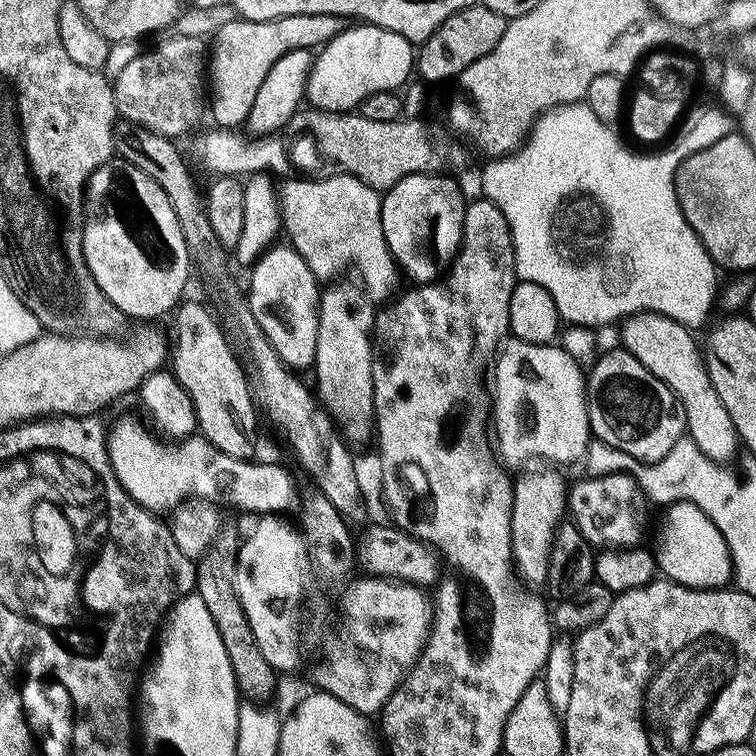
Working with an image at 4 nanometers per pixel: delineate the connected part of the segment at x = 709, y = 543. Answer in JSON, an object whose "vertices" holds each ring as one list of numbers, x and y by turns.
{"vertices":[[691,499,667,505,663,512,660,533,656,536,655,567,660,567,667,579,687,588,727,589,734,580,732,555,718,526,714,526,714,522,710,522,708,515,697,504,693,504]]}

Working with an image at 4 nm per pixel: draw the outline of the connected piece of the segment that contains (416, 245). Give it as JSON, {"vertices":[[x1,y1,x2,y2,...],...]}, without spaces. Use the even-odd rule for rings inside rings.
{"vertices":[[413,174,383,193,380,202,386,246,405,277,416,284,431,284,447,272,460,248,466,199,448,174]]}

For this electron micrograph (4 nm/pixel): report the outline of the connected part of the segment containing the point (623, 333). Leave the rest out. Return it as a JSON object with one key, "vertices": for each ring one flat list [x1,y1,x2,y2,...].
{"vertices":[[639,312,637,316,623,321,619,328,623,351,634,354,634,358,638,358,638,362,642,362,654,378,666,382,666,386,670,386,680,400,686,414,687,439,694,441,698,450,702,450,702,454,715,464,731,465,738,449,734,422,730,422,730,414,726,414,726,406,722,406,722,398,718,398,718,390,714,390,710,382,701,345,692,337,695,336,693,329,657,312]]}

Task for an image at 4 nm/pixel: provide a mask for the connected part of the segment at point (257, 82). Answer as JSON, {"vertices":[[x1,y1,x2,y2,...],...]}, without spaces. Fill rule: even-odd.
{"vertices":[[294,14,266,22,236,19,222,26,210,44,211,123,235,130,247,125,250,106,254,106,258,86,262,86,266,74,270,74,270,66,274,66,282,54,290,54,290,50,316,50,329,44,345,27,345,17,334,14]]}

